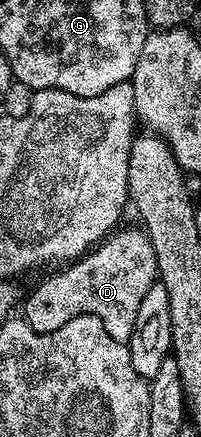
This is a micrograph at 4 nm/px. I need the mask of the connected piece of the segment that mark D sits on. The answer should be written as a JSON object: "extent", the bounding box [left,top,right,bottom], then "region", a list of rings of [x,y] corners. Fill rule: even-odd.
{"extent":[24,227,158,343],"region":[[[118,227],[105,239],[98,242],[85,255],[77,258],[73,263],[67,264],[59,273],[51,275],[47,281],[42,281],[30,294],[25,294],[26,313],[24,319],[37,333],[51,333],[60,331],[64,323],[81,317],[98,317],[108,327],[108,335],[112,339],[123,343],[129,342],[132,335],[132,327],[136,327],[136,311],[140,311],[140,302],[148,293],[148,287],[152,287],[158,281],[158,264],[156,263],[156,251],[152,251],[152,243],[148,235],[141,228],[122,229]]]}

